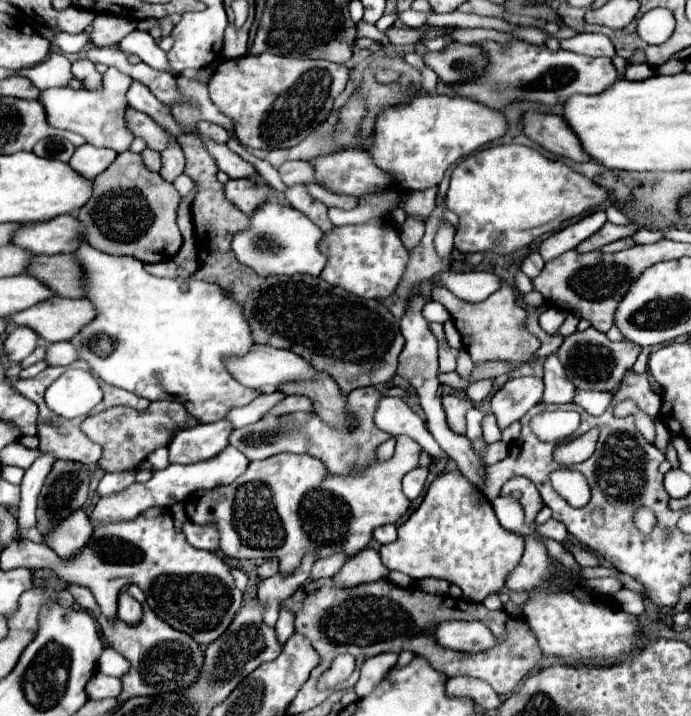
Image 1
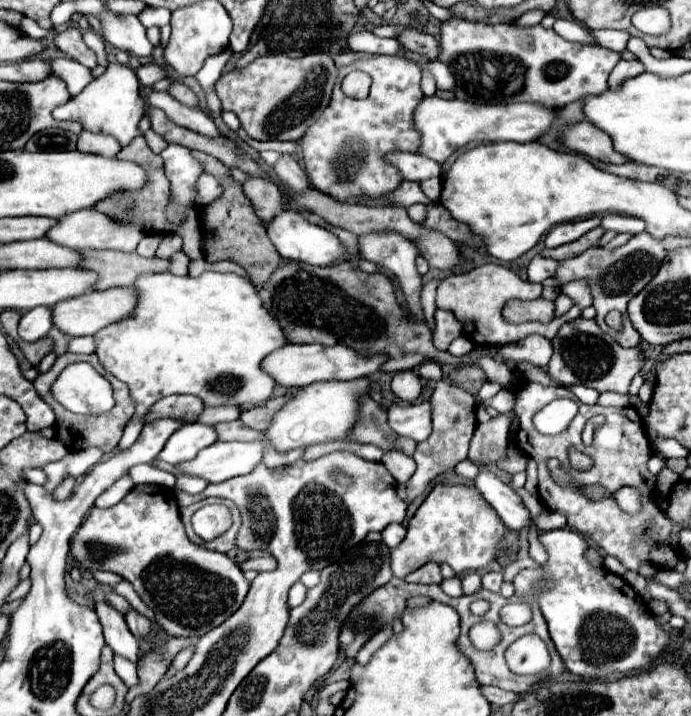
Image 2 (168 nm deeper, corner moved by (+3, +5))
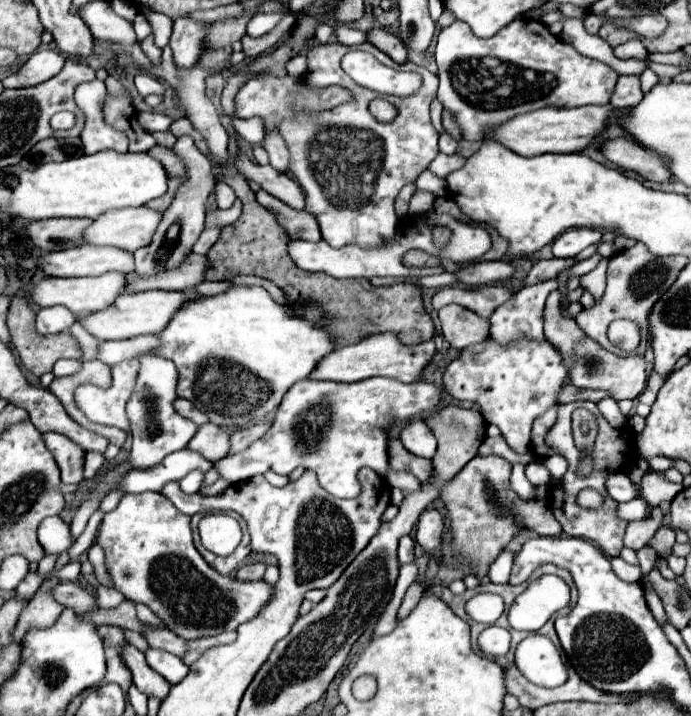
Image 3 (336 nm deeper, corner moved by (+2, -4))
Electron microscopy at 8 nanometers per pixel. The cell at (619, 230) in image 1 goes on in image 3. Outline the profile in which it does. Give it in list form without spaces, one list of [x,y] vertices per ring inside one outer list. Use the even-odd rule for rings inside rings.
[[[554,257],[554,259],[538,261],[538,263],[530,269],[530,273],[528,273],[528,277],[526,277],[526,285],[552,279],[552,277],[556,277],[560,271],[572,267],[574,263],[576,263],[576,261],[574,261],[572,257],[568,257],[568,259],[556,259],[556,257]]]

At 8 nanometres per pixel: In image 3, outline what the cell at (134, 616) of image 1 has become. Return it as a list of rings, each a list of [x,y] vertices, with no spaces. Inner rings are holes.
[[[148,647],[148,649],[144,651],[144,655],[146,655],[148,665],[150,665],[154,671],[158,671],[158,673],[160,673],[168,683],[172,683],[172,685],[178,683],[178,681],[182,681],[182,677],[186,677],[186,673],[190,671],[176,655],[168,653],[168,651]]]

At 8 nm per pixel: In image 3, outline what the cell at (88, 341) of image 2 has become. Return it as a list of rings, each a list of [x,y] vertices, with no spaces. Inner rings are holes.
[[[138,335],[126,341],[102,341],[98,343],[98,361],[106,365],[116,365],[128,357],[154,349],[156,345],[158,345],[158,339],[154,335]]]

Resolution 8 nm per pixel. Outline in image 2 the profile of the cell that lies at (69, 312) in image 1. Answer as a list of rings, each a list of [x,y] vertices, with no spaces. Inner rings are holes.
[[[109,288],[109,290],[95,290],[85,296],[77,296],[53,306],[53,324],[69,336],[93,336],[101,328],[123,320],[133,312],[137,304],[137,290],[129,288]]]

